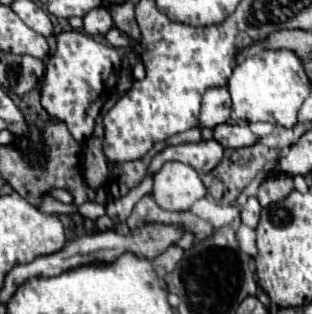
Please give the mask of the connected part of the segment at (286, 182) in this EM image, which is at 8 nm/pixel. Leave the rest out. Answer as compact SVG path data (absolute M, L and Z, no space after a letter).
M276 175L276 177L268 177L262 181L262 185L258 187L258 201L262 207L270 205L270 203L276 203L276 201L282 201L286 199L290 193L292 193L294 185L292 185L292 179L290 177L284 177L284 175Z

